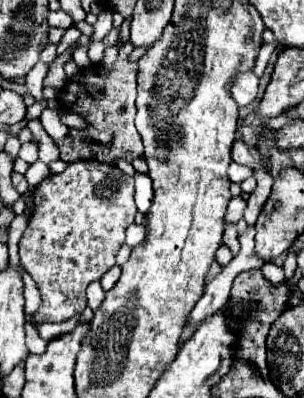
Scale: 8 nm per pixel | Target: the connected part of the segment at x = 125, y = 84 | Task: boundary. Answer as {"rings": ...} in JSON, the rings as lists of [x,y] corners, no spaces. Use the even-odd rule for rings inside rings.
{"rings":[[[130,42],[122,44],[118,60],[114,62],[114,66],[110,70],[104,72],[98,66],[82,68],[74,76],[70,76],[66,80],[66,84],[60,88],[60,92],[58,92],[60,108],[80,114],[86,122],[86,128],[82,128],[82,130],[70,128],[70,132],[68,132],[68,136],[76,138],[78,144],[62,146],[62,142],[58,142],[60,160],[64,160],[68,164],[76,162],[76,160],[98,160],[98,162],[114,164],[118,158],[132,162],[144,154],[142,140],[134,126],[138,62],[130,62],[132,50],[134,50],[134,46]]]}

